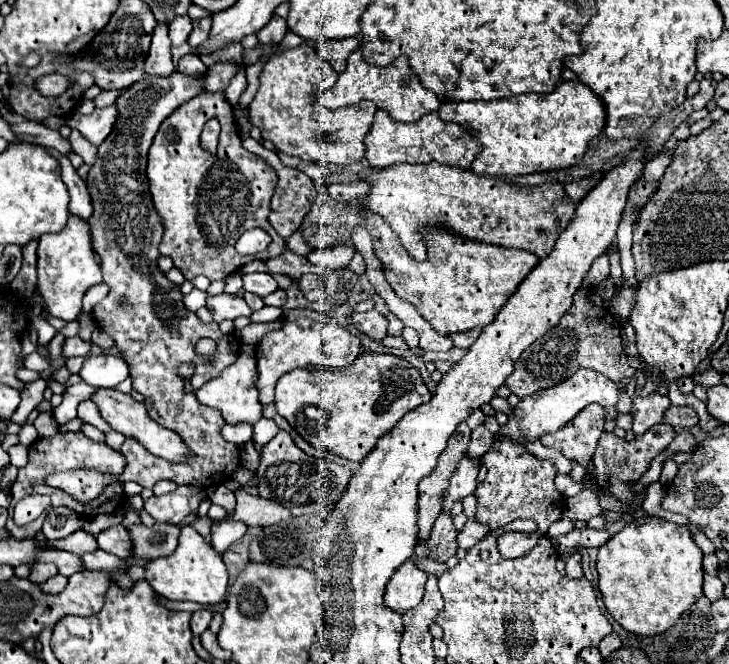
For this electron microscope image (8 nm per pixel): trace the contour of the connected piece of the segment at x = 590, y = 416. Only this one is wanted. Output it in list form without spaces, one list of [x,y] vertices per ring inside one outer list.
[[[590,404],[558,432],[540,436],[540,442],[546,448],[556,448],[566,458],[582,464],[586,468],[586,476],[582,480],[584,486],[592,490],[600,490],[594,482],[592,454],[596,450],[596,444],[602,432],[604,432],[604,408],[598,404]]]

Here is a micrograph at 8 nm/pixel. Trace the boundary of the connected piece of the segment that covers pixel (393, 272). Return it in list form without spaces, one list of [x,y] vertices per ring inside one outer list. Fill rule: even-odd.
[[[360,210],[360,218],[372,234],[374,254],[384,264],[384,276],[396,296],[414,304],[422,318],[442,336],[488,326],[518,284],[538,264],[538,258],[526,250],[474,244],[474,240],[458,240],[458,236],[446,236],[446,232],[430,238],[430,260],[418,264],[406,256],[398,236],[380,216]]]

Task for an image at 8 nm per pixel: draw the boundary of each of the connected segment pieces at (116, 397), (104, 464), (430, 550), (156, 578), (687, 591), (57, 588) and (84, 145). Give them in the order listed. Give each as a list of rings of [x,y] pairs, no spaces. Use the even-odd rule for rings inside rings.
[[[98,390],[92,398],[98,408],[100,408],[100,414],[102,418],[112,426],[112,430],[124,434],[126,438],[134,438],[136,442],[140,442],[150,454],[156,454],[156,456],[161,458],[168,458],[172,462],[180,462],[186,460],[188,457],[194,456],[187,446],[182,444],[182,438],[176,434],[176,432],[170,432],[166,428],[162,428],[160,424],[156,424],[148,412],[146,412],[146,406],[142,402],[136,402],[132,400],[128,394],[122,394],[118,390]]]
[[[68,432],[68,434],[56,434],[52,438],[38,438],[38,442],[34,442],[30,446],[30,458],[28,458],[28,464],[26,468],[20,468],[18,470],[18,478],[16,482],[12,484],[10,488],[11,502],[8,508],[9,518],[6,522],[6,530],[14,536],[14,538],[34,538],[36,532],[42,528],[42,516],[26,526],[16,526],[14,520],[12,520],[13,510],[16,503],[20,498],[28,496],[28,494],[48,494],[51,498],[52,506],[65,506],[68,509],[76,512],[79,515],[84,515],[87,511],[87,516],[90,514],[100,514],[116,511],[121,504],[115,507],[114,502],[122,500],[124,498],[124,484],[112,484],[110,488],[106,488],[106,492],[100,496],[100,498],[95,498],[92,502],[87,505],[80,504],[72,496],[66,493],[62,493],[62,490],[56,490],[56,488],[50,488],[42,482],[42,478],[46,478],[50,472],[60,472],[60,470],[78,470],[78,468],[98,468],[102,472],[110,472],[110,474],[122,474],[124,472],[124,466],[126,466],[126,460],[120,452],[108,448],[106,444],[98,444],[90,438],[86,438],[82,432]]]
[[[440,514],[438,520],[434,522],[434,530],[428,542],[420,542],[416,548],[416,554],[420,556],[432,556],[438,558],[440,562],[446,562],[450,556],[456,554],[456,536],[458,530],[452,524],[452,518],[448,514]]]
[[[186,526],[180,532],[178,548],[164,558],[154,558],[146,566],[146,580],[154,588],[156,594],[168,600],[190,600],[198,604],[218,604],[226,596],[228,572],[222,556],[204,542],[204,538],[192,528]]]
[[[658,516],[630,522],[616,536],[612,536],[606,546],[600,546],[596,570],[598,590],[602,594],[606,610],[624,630],[636,636],[654,636],[666,632],[676,624],[680,614],[702,596],[702,550],[696,546],[692,532],[686,526],[666,522]]]
[[[58,574],[58,576],[50,578],[46,584],[40,584],[40,588],[42,588],[46,594],[60,594],[60,592],[66,588],[66,584],[68,584],[68,578],[62,576],[62,574]]]
[[[72,130],[72,134],[70,134],[70,144],[72,144],[72,148],[74,148],[74,152],[76,154],[80,154],[82,158],[84,158],[84,162],[88,164],[88,166],[92,166],[94,162],[96,162],[96,156],[98,156],[98,148],[96,146],[92,146],[78,130]]]

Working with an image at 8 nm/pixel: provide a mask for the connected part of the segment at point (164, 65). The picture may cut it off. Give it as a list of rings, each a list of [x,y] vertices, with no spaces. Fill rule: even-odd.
[[[158,24],[152,36],[152,46],[144,60],[144,72],[150,76],[170,76],[174,72],[174,64],[170,58],[170,38],[168,26]]]

